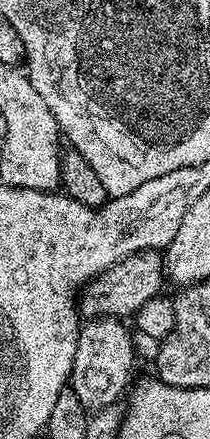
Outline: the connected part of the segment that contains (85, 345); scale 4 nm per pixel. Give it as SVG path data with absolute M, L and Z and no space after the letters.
M102 317L87 320L79 328L76 355L68 385L80 399L80 403L84 403L87 411L101 411L117 406L122 392L124 397L127 390L131 388L130 376L134 373L134 347L123 325L125 324L119 318Z

